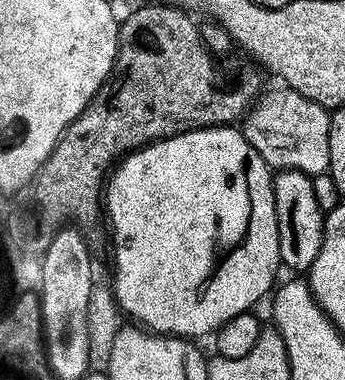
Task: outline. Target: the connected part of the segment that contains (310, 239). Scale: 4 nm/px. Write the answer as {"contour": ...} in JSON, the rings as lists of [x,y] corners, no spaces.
{"contour":[[[298,170],[276,171],[273,174],[273,199],[279,228],[281,266],[293,270],[289,272],[308,272],[315,264],[315,256],[319,256],[325,227],[325,214],[315,200],[312,177]]]}

